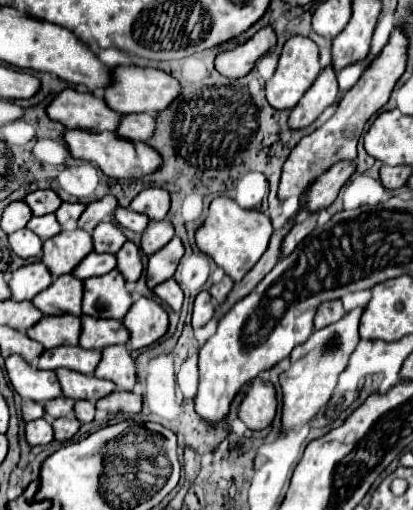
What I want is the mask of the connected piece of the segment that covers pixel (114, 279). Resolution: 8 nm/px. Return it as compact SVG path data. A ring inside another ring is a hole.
M112 270L104 276L94 276L84 280L82 314L120 320L130 306L132 298L124 286L124 278L120 272Z

